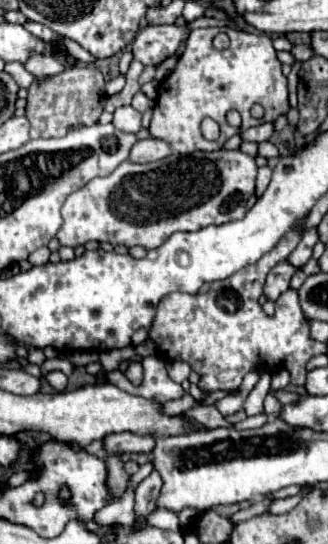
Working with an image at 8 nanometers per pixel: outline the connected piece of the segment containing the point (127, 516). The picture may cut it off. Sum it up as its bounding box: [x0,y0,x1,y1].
[94,463,154,527]

